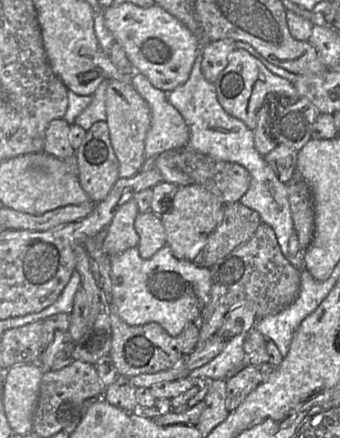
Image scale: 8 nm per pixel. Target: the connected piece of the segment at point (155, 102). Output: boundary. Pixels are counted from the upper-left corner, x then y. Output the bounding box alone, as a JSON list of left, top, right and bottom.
[131,73,189,157]

